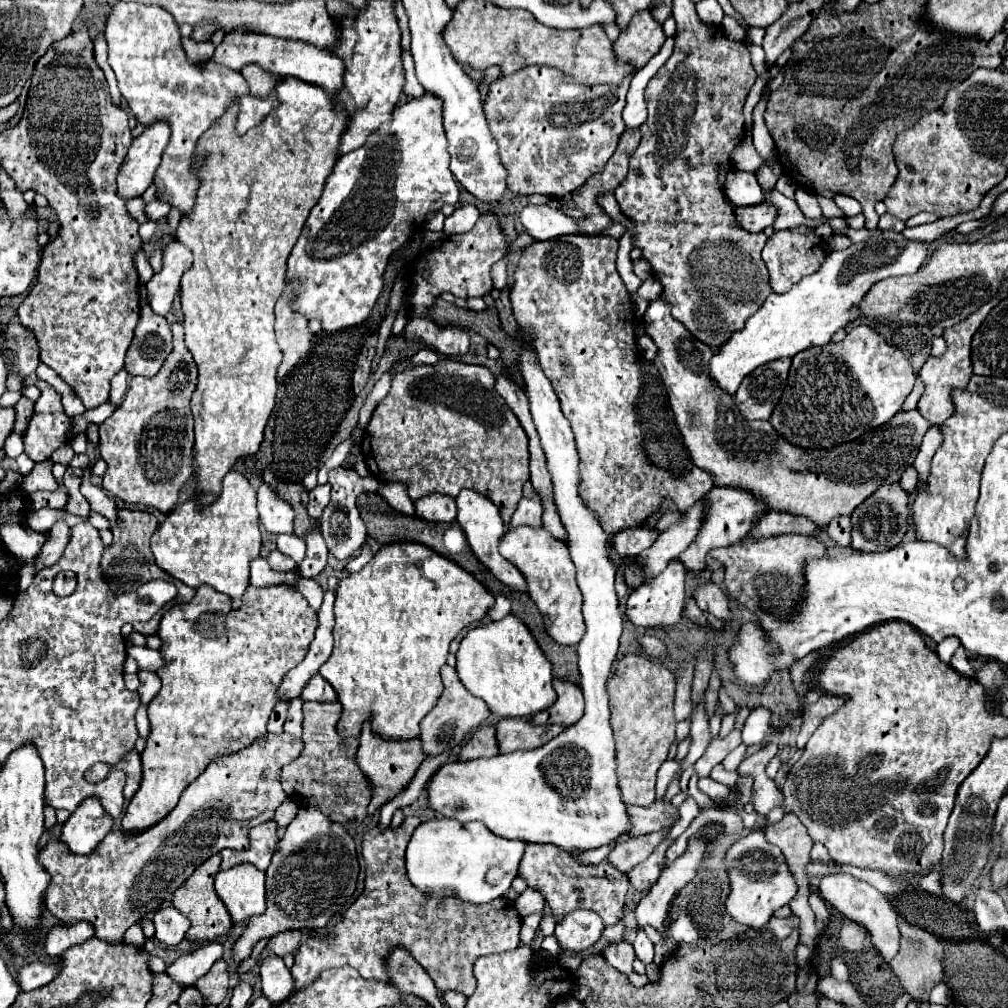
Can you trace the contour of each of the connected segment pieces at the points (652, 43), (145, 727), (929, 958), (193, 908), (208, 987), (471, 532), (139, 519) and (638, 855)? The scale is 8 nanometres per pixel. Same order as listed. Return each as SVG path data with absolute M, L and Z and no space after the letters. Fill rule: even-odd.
M643 10L631 18L627 30L621 30L613 46L621 60L627 60L641 70L657 54L665 38L663 26L653 18L651 10Z
M141 706L135 714L135 720L137 720L137 730L139 730L139 736L143 740L149 738L149 732L151 732L151 726L149 726L149 718L147 718L147 708Z
M903 918L899 920L899 930L901 930L901 948L899 954L889 962L889 966L901 980L905 992L909 992L915 1002L919 1002L927 984L943 982L943 964L941 964L944 958L943 943L923 928L907 924ZM909 940L921 940L925 948L919 954L915 954L907 946Z
M219 854L211 856L209 860L205 860L201 866L197 866L197 870L175 890L173 894L173 906L191 920L191 928L187 930L187 940L189 942L211 942L217 940L219 936L227 934L233 926L233 920L225 908L225 904L219 900L219 896L213 890L213 878L219 872Z
M217 960L211 970L197 980L197 990L201 990L207 1004L219 1006L227 996L227 964Z
M461 490L459 496L455 499L457 507L456 520L458 524L461 524L465 536L467 536L467 542L471 546L471 550L475 552L475 556L491 570L491 574L501 580L505 586L511 586L519 592L527 592L527 582L525 578L519 574L519 570L507 562L499 550L497 550L497 544L499 544L499 536L505 532L505 524L501 522L501 516L499 516L499 508L489 500L489 498L483 498L483 494L475 492L475 490Z
M119 508L119 522L123 522L123 526L111 526L113 544L105 548L103 558L101 558L101 566L103 566L103 572L107 576L107 584L113 590L127 590L127 582L147 582L147 580L161 578L161 580L169 580L169 582L173 582L177 586L177 598L193 598L195 596L195 588L189 588L183 582L173 580L165 570L161 570L155 564L153 552L149 548L149 538L159 526L157 518L151 512ZM137 566L139 566L139 570L137 570Z
M659 830L659 834L645 834L639 838L623 838L623 840L619 840L619 844L609 854L607 860L613 862L615 868L619 866L621 872L629 872L653 854L655 848L661 844L661 840L667 834L669 834L669 830Z

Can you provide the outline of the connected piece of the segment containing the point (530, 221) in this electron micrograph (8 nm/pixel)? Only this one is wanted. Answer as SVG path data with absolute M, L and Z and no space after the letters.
M527 204L519 214L521 224L527 228L531 236L537 240L549 240L563 234L579 234L573 218L567 218L565 214L551 210L547 204Z

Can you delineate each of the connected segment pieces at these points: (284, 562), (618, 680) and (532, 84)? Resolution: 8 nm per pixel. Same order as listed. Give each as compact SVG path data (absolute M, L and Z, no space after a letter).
M279 550L269 552L267 562L269 562L269 566L271 566L273 570L279 570L279 572L287 572L287 570L291 570L291 568L297 566L291 558L287 558L285 554L279 554Z
M629 654L617 662L615 676L607 682L607 692L621 798L625 804L651 806L655 802L657 770L667 760L669 746L675 738L675 676L661 662Z
M529 66L511 76L499 76L489 90L485 100L485 118L489 130L497 142L499 158L507 170L507 188L513 194L545 194L561 198L577 190L585 180L601 172L607 160L617 148L617 140L625 130L621 110L625 106L625 96L629 90L629 80L621 86L597 84L585 86L575 78L561 74L559 70L547 66Z

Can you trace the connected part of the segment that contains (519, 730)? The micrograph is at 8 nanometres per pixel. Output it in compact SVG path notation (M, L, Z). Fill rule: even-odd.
M503 718L495 728L497 746L503 754L543 746L563 730L563 726L533 726L525 718Z

